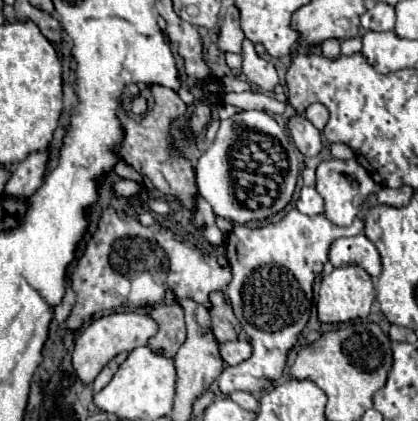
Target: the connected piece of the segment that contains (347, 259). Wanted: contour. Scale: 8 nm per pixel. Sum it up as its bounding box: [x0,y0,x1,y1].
[328,235,382,281]

